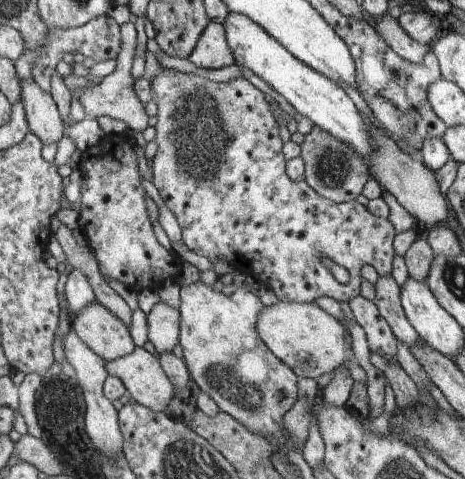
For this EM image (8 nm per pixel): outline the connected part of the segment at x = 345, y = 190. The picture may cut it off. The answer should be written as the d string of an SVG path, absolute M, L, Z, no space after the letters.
M313 125L311 132L300 144L300 156L304 162L304 180L317 191L336 203L355 201L363 186L372 178L364 158L349 143L334 137L329 131Z

